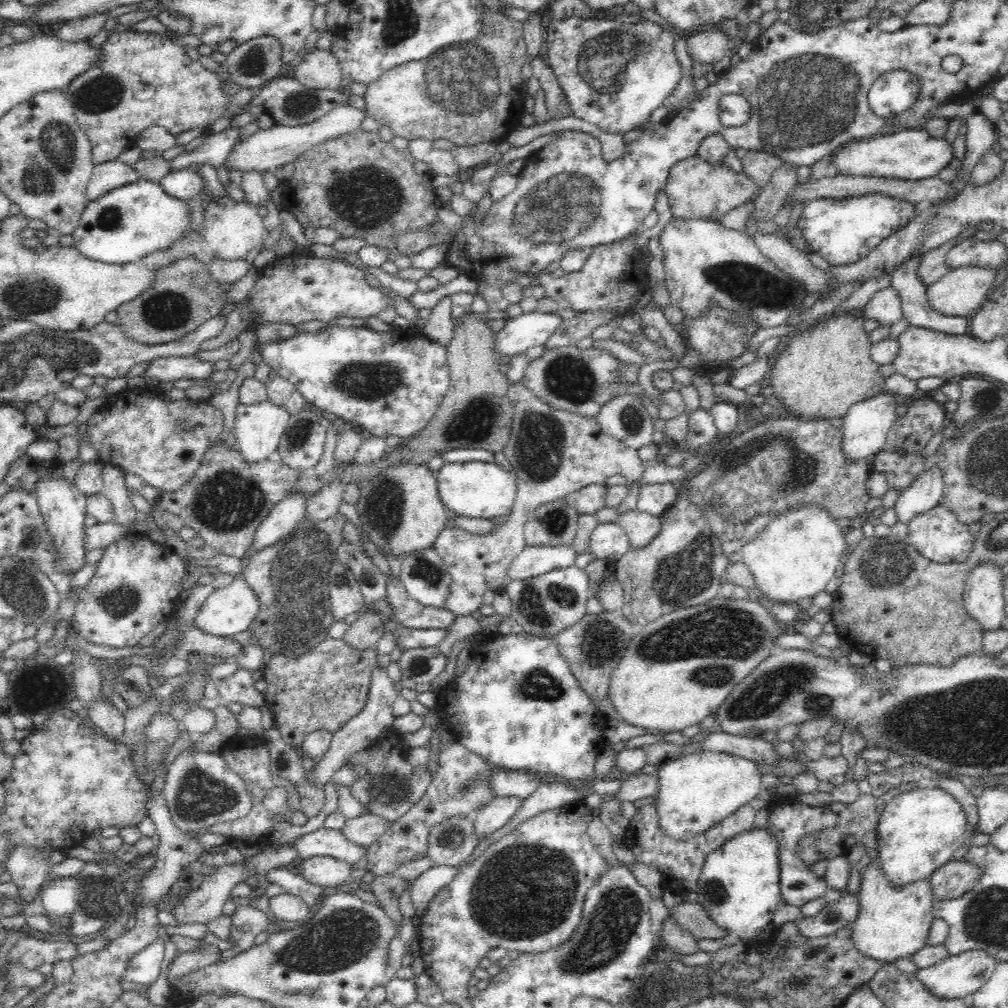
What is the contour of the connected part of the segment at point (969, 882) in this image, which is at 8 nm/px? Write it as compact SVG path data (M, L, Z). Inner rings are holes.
M951 859L931 875L930 883L934 898L950 900L967 894L976 888L982 876L984 876L982 867L964 859Z

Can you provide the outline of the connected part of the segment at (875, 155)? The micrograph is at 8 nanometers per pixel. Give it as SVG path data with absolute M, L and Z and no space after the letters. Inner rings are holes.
M902 129L888 135L874 135L855 139L840 146L830 154L832 158L828 174L886 177L902 180L922 180L933 177L948 167L952 158L952 145L943 137L934 138L926 129Z

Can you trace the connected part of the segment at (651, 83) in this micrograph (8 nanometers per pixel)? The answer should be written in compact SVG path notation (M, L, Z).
M563 17L545 19L544 30L543 55L566 97L568 116L586 120L604 132L624 134L644 125L652 111L662 106L666 97L672 94L682 77L673 34L670 28L664 30L656 22L644 20L625 24L596 17Z

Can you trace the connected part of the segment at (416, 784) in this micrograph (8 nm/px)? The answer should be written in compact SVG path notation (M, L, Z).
M392 728L384 731L369 750L370 760L365 765L354 765L355 782L351 786L351 795L360 802L368 804L369 812L382 818L395 821L414 806L431 783L428 769L416 769L407 761L407 749L403 747L399 732Z

